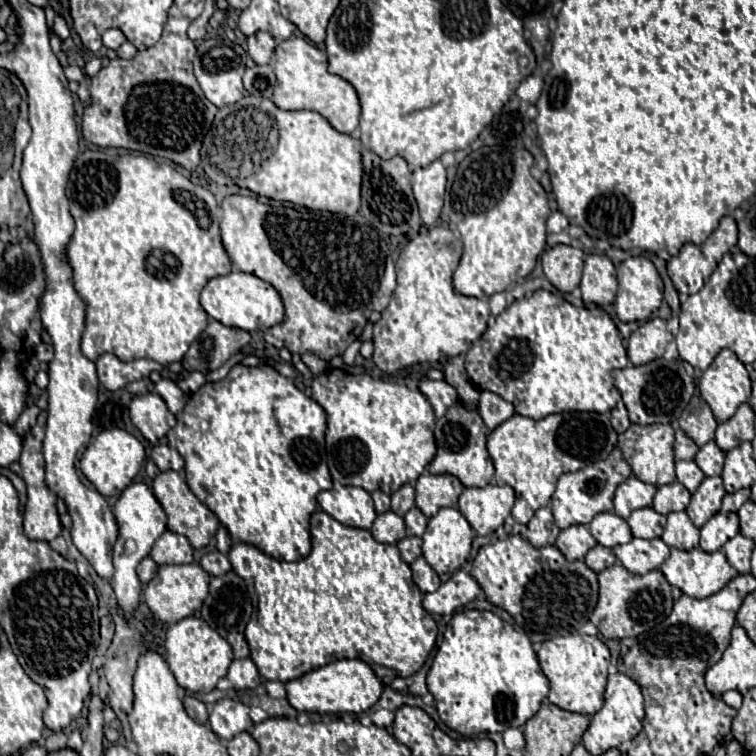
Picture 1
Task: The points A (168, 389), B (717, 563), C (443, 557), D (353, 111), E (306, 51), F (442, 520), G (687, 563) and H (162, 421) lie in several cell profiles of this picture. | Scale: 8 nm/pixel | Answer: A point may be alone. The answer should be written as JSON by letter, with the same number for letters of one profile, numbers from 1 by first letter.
{"A":1,"B":2,"C":3,"D":4,"E":4,"F":3,"G":2,"H":5}

